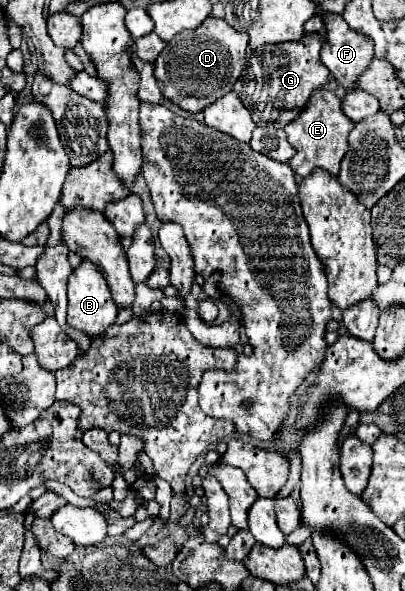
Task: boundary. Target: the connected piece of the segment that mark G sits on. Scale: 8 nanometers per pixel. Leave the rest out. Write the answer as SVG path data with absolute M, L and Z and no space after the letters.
M305 34L299 42L281 42L249 50L245 70L241 72L241 78L235 82L233 90L241 98L243 106L253 114L255 122L273 122L281 112L289 110L299 114L307 106L313 90L327 84L329 70L325 70L323 62L319 60L323 40L325 38L319 34Z

